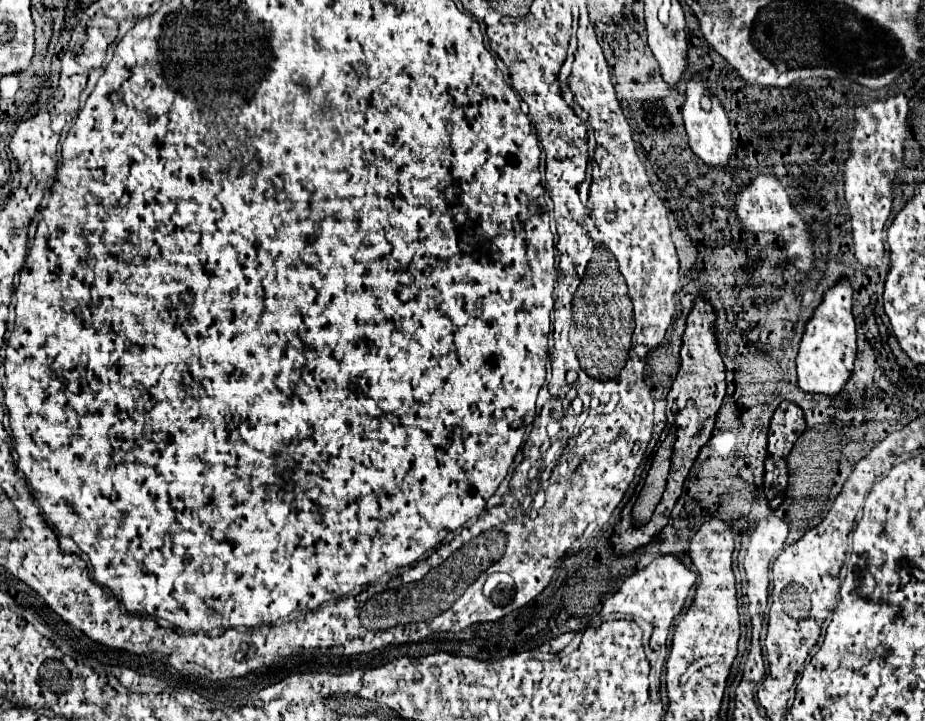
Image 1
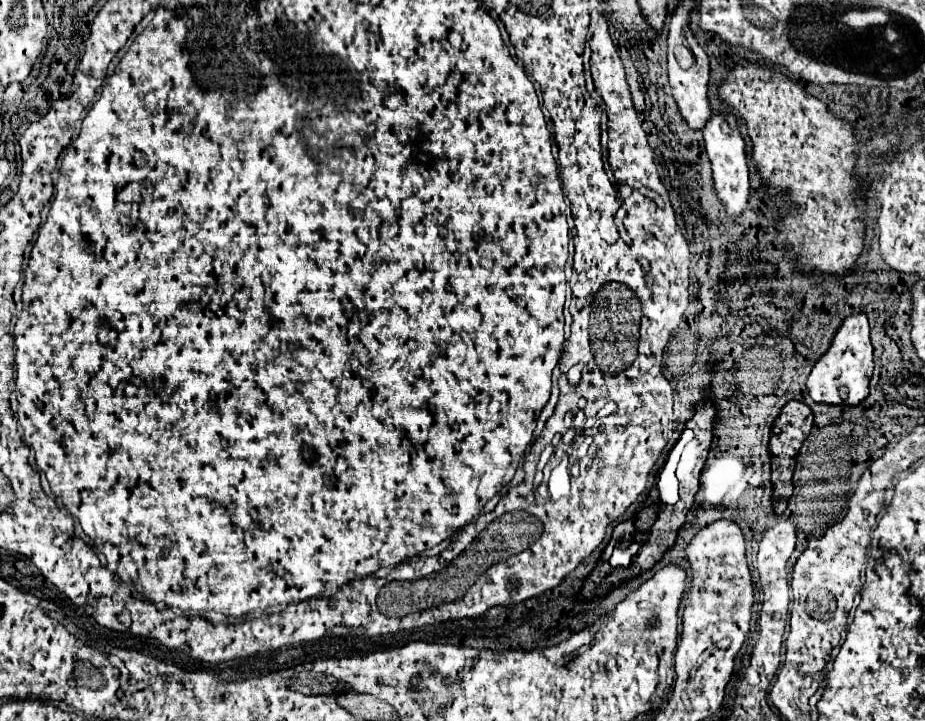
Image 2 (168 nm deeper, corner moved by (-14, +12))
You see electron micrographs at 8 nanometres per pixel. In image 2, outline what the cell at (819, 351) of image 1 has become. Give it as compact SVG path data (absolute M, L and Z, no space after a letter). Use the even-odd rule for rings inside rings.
M854 313L842 321L838 331L834 333L834 339L828 347L828 351L816 361L812 367L812 373L808 375L808 395L818 403L830 403L830 405L858 405L868 395L868 383L872 377L872 343L870 343L870 327L866 313ZM846 387L848 397L842 399L838 395L838 389Z

